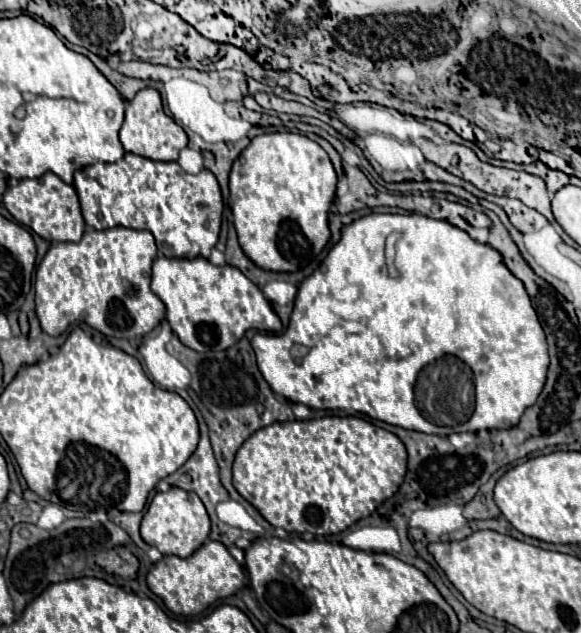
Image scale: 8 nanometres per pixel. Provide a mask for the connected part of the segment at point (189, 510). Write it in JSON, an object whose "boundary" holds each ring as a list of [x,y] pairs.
{"boundary":[[[172,487],[168,493],[156,493],[148,511],[144,513],[142,525],[140,525],[142,539],[156,547],[162,555],[176,555],[176,557],[190,557],[204,541],[208,541],[210,535],[210,517],[206,513],[206,507],[194,493]]]}

